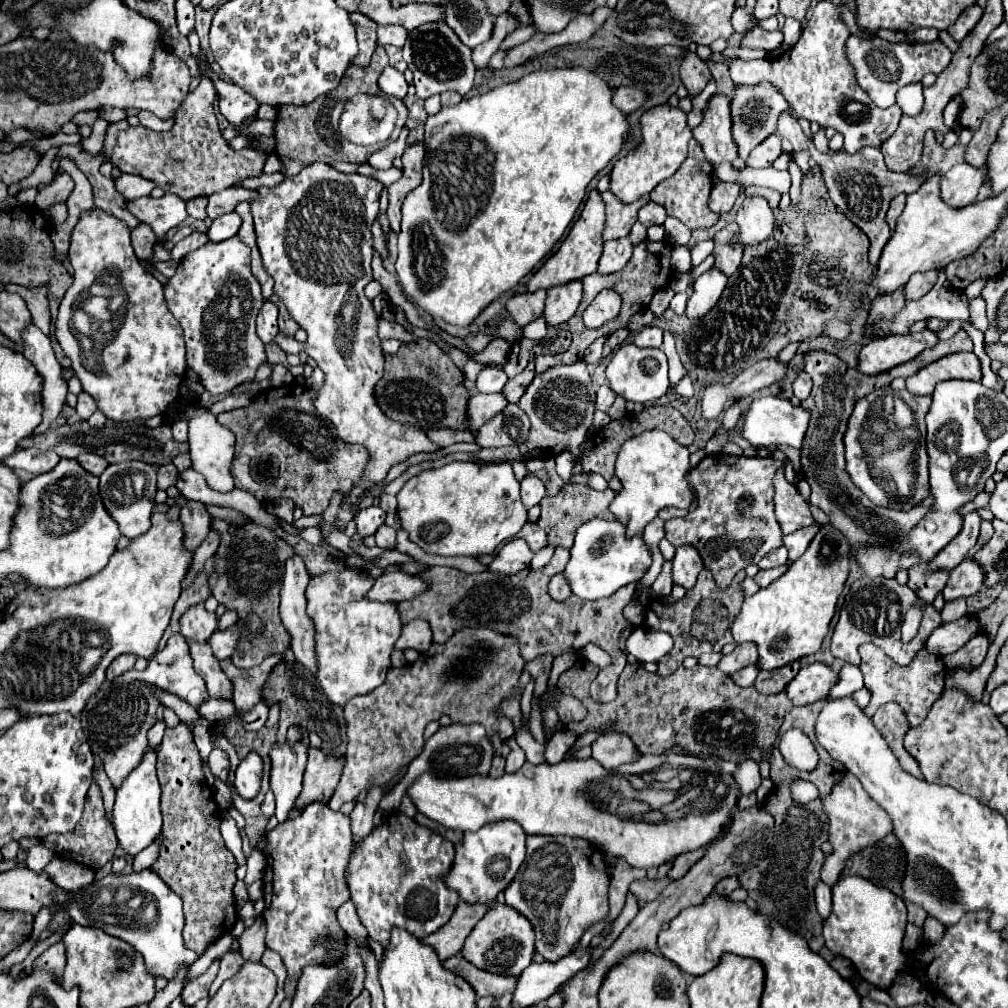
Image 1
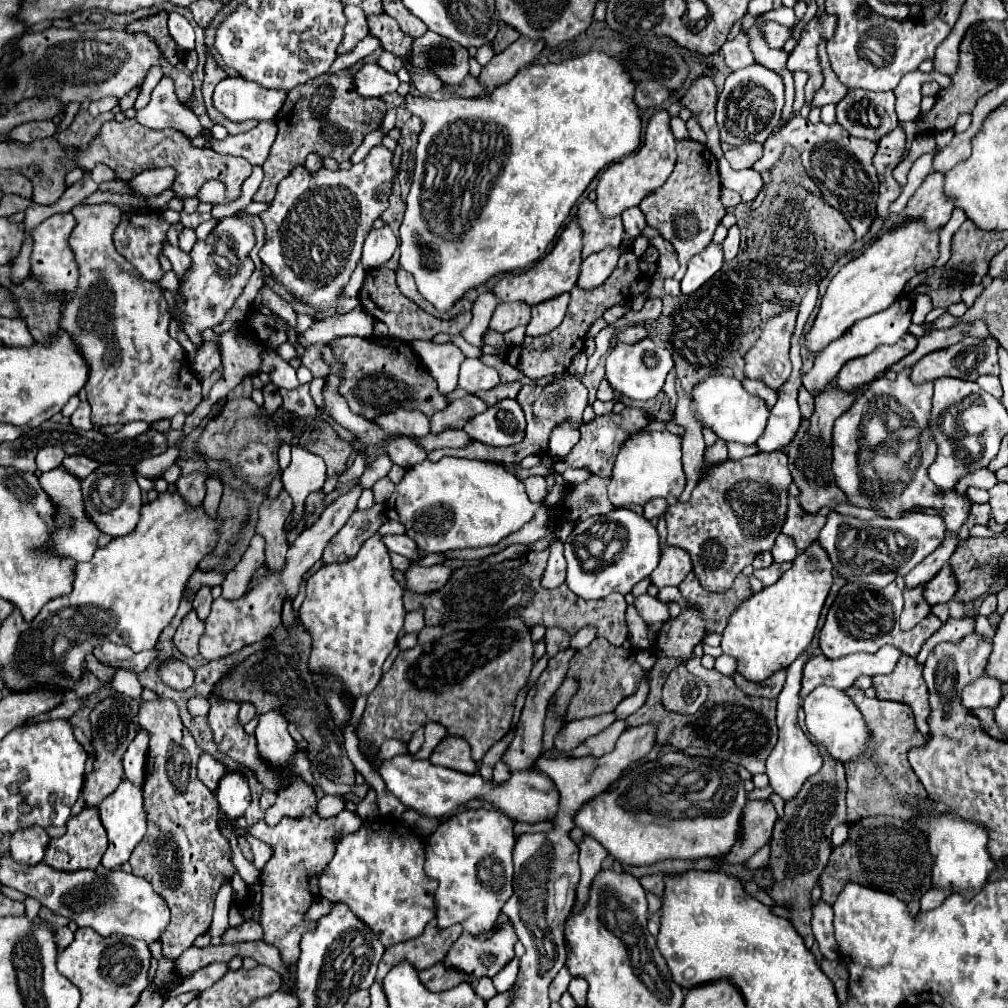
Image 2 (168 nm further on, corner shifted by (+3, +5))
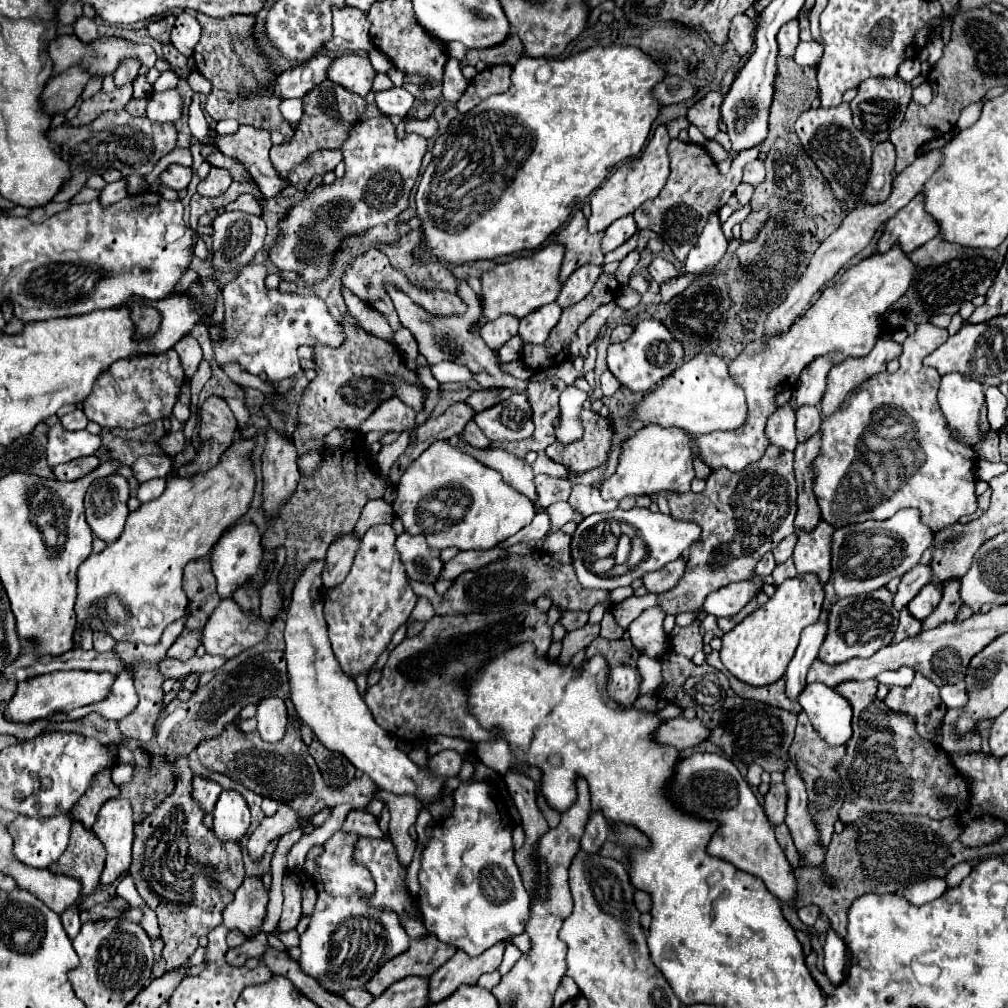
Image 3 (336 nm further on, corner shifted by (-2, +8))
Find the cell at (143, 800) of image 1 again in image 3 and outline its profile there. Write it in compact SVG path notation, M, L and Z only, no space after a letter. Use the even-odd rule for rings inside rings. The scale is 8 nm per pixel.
M109 799L97 813L97 821L91 831L107 851L101 883L113 883L119 875L127 873L127 867L131 865L133 819L127 799Z

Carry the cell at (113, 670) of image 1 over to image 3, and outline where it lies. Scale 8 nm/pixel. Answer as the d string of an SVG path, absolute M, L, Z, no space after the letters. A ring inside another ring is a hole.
M95 631L93 633L93 649L99 651L99 653L105 653L105 651L111 651L115 647L115 639L111 639L111 635L107 633L101 633L101 631Z

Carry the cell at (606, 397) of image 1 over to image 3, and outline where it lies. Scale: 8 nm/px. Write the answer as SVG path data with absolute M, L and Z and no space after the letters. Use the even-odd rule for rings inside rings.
M605 371L603 375L601 375L601 379L599 379L599 383L601 383L601 389L603 389L603 395L613 395L619 387L621 387L621 383L609 373L609 371Z

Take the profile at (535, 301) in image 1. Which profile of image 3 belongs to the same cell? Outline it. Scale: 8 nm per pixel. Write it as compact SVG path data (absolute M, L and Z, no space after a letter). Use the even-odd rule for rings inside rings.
M503 315L481 327L481 339L487 343L487 347L499 351L501 345L505 345L513 335L517 335L517 327L519 327L519 319L511 319L509 315Z

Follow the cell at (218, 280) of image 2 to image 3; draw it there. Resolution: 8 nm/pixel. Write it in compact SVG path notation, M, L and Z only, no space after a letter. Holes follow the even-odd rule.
M225 211L213 221L213 265L221 271L237 271L263 247L265 221L243 211Z

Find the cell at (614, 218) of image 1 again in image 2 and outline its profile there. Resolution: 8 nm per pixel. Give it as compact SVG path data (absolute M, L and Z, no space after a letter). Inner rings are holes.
M584 200L578 208L578 216L580 216L580 226L584 230L584 258L604 250L606 246L618 246L622 242L622 234L624 234L624 226L622 226L622 218L620 216L612 216L612 218L602 218L602 214L598 214L598 206L592 200Z

